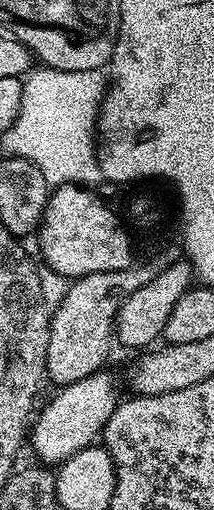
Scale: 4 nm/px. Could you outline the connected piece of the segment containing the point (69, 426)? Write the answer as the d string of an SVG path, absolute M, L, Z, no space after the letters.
M101 370L73 384L63 385L60 392L30 424L30 448L41 456L43 463L56 466L83 448L91 448L101 439L110 414L114 414L118 403L116 380Z

